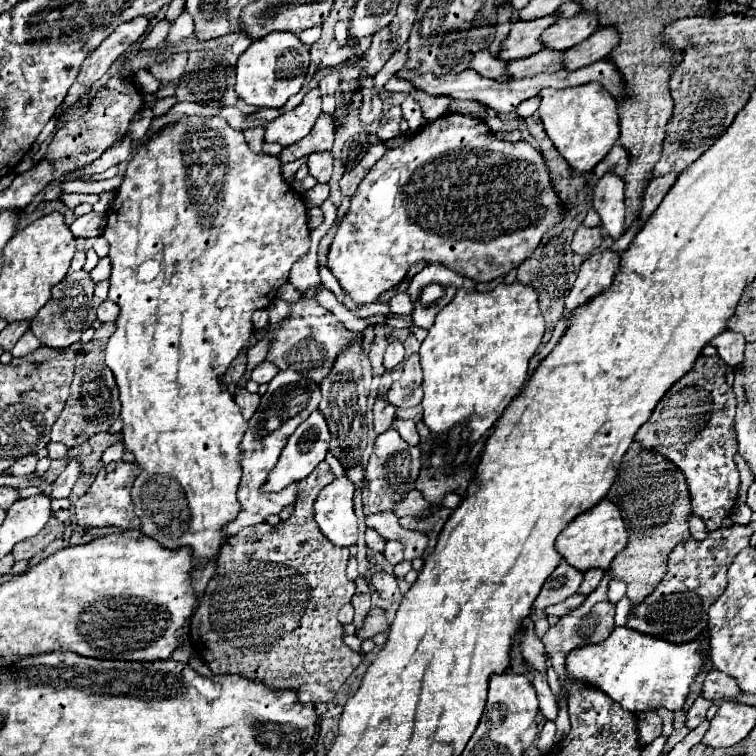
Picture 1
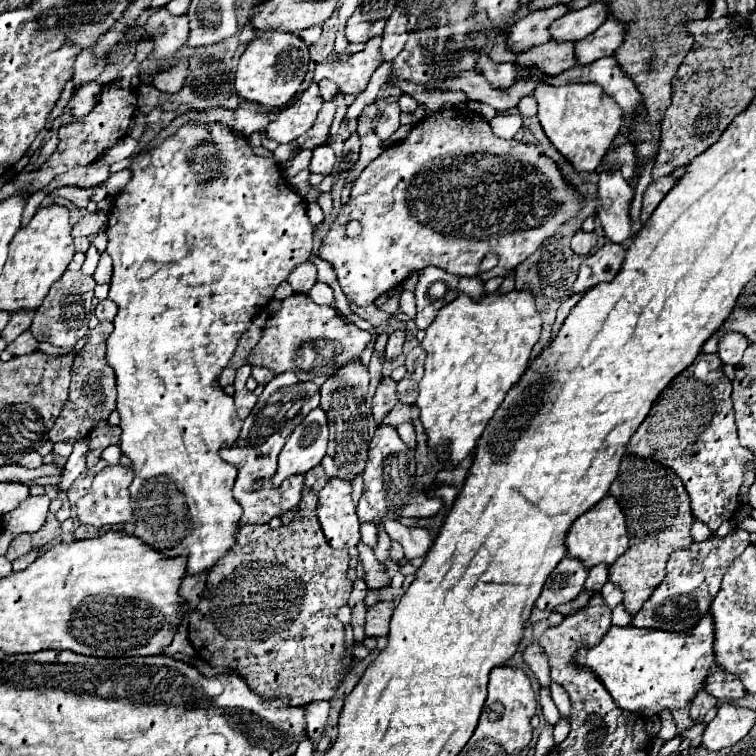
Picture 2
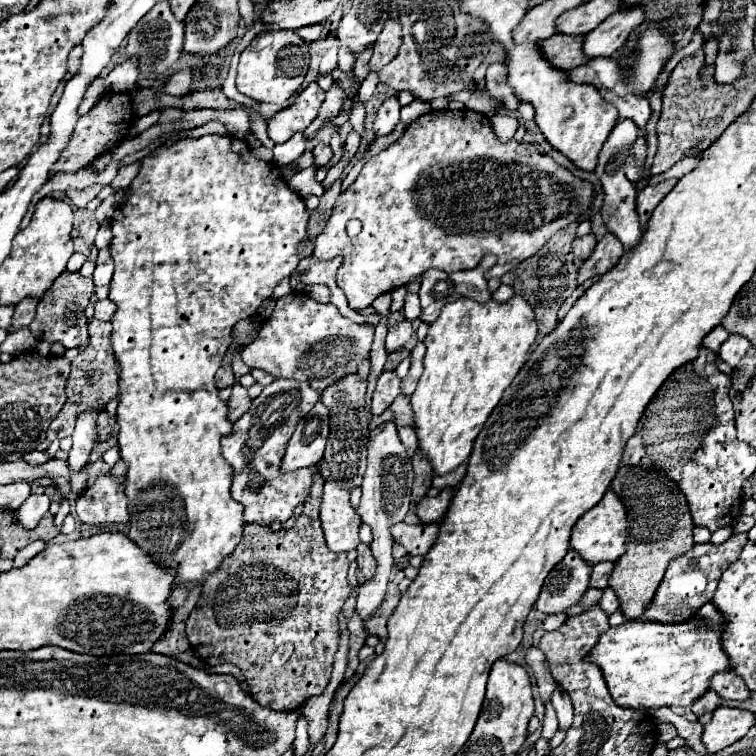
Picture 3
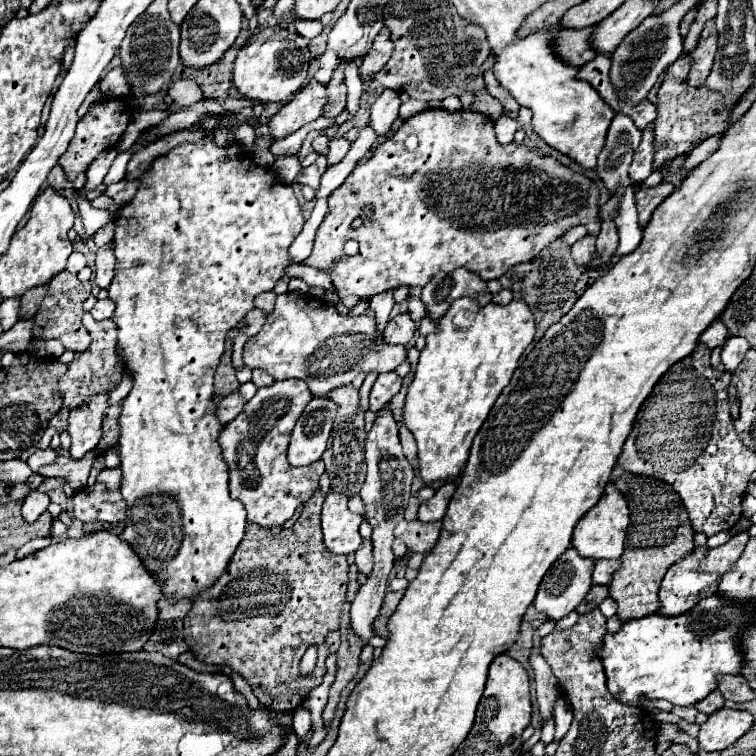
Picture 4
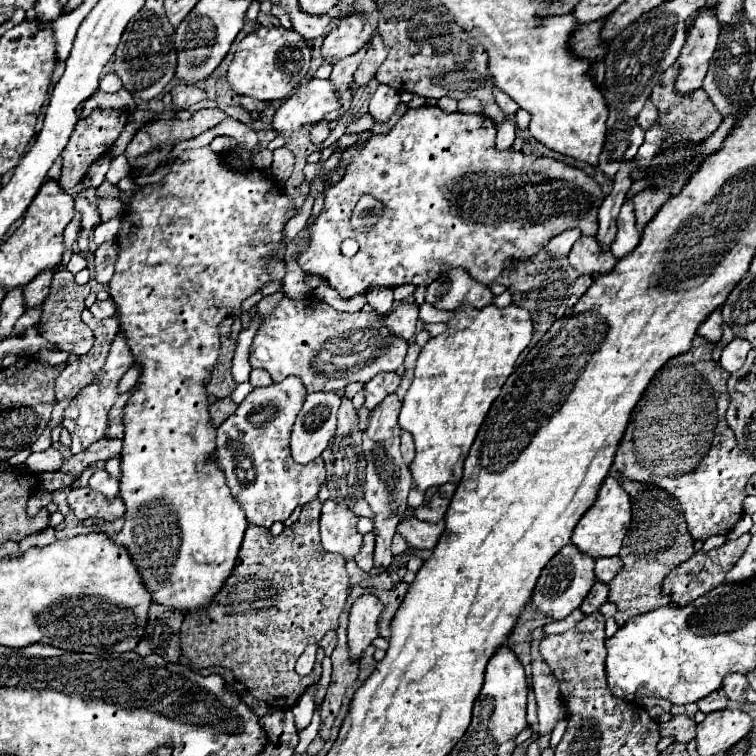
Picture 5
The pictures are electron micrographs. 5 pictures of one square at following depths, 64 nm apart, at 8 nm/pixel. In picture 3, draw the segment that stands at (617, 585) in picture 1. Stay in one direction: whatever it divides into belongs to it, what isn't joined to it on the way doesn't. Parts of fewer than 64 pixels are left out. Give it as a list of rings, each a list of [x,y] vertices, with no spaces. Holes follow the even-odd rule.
[[[606,588],[604,590],[604,596],[602,596],[602,600],[600,600],[600,608],[610,616],[610,614],[614,614],[616,610],[618,610],[618,600],[616,600],[616,594],[610,590],[610,588]]]

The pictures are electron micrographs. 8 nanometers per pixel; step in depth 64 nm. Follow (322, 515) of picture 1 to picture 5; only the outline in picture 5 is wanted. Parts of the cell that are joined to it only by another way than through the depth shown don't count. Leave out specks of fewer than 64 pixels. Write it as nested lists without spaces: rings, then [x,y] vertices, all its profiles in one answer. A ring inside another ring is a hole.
[[[332,500],[322,504],[320,516],[320,542],[326,552],[344,556],[346,560],[354,558],[362,546],[362,534],[356,530],[358,516],[352,514],[346,506],[338,506]]]

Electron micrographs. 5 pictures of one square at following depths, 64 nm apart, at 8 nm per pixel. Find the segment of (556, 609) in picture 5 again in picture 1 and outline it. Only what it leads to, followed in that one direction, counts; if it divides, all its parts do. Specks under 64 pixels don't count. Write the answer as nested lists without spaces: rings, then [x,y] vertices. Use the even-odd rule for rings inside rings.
[[[560,562],[560,566],[548,576],[548,580],[544,582],[536,602],[534,602],[534,608],[548,608],[552,604],[558,604],[566,598],[570,598],[572,594],[578,592],[580,584],[584,580],[584,572],[576,570],[574,566],[570,566],[568,562]]]

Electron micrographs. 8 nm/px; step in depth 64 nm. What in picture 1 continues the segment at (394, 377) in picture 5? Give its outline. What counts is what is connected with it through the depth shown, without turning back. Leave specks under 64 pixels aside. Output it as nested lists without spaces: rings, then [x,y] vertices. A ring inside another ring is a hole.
[[[386,394],[376,398],[376,402],[374,402],[374,430],[376,430],[376,434],[386,432],[392,426],[394,412],[396,412],[396,406],[392,406],[386,400]]]

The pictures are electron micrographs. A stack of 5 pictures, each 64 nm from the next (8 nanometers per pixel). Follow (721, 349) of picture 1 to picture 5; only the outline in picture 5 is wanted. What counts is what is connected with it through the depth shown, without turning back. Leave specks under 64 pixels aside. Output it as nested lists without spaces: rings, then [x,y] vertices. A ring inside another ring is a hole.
[[[734,338],[724,350],[722,350],[722,356],[720,356],[720,364],[726,372],[734,374],[742,368],[742,364],[746,362],[746,356],[750,352],[750,342],[748,340],[742,340],[742,338]]]

